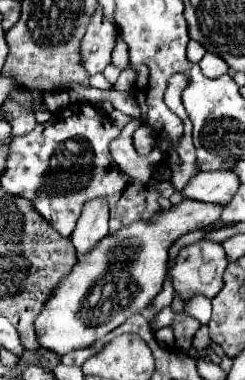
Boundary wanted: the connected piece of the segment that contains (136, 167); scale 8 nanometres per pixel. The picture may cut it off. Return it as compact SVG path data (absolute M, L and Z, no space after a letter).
M132 119L119 133L117 139L111 141L109 149L111 155L115 159L115 163L119 165L119 169L123 173L127 173L129 177L147 183L153 175L151 175L151 163L157 163L162 160L162 153L159 148L153 148L148 157L137 155L135 147L133 147L133 134L142 124L141 121Z

